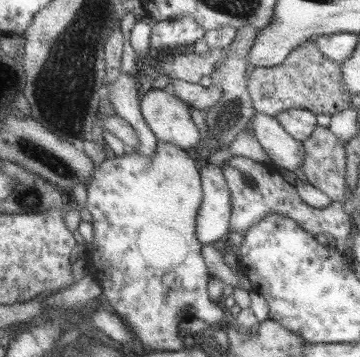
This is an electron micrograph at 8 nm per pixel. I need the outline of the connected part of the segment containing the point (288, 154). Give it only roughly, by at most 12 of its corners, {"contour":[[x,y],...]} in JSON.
{"contour":[[256,111],[253,135],[271,165],[292,174],[303,166],[304,142],[280,120]]}

